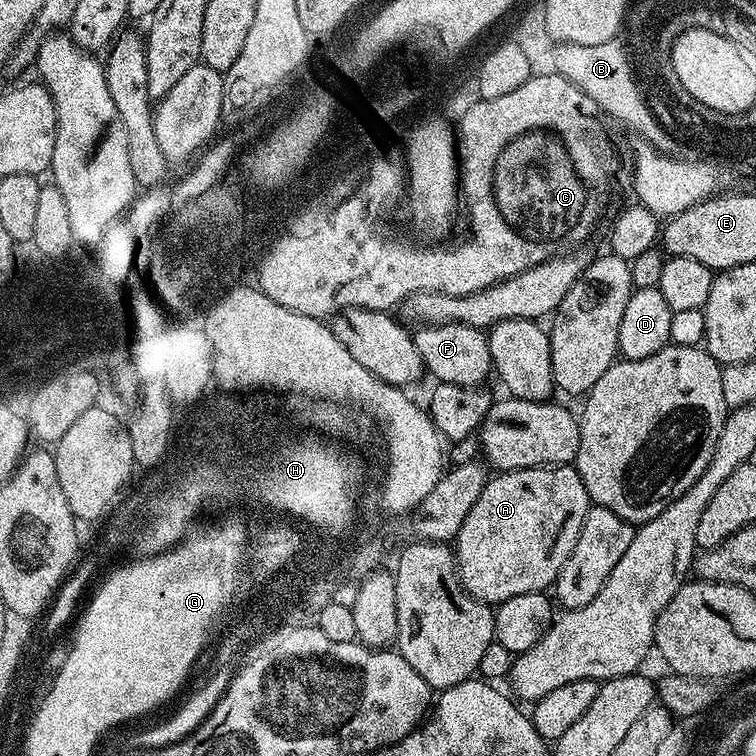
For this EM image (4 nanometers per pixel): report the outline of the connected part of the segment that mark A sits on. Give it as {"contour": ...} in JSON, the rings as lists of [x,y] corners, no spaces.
{"contour":[[[575,467],[523,468],[493,475],[484,485],[482,494],[478,494],[478,502],[470,506],[470,514],[466,514],[466,522],[462,522],[462,530],[458,530],[454,541],[460,585],[475,600],[483,600],[489,606],[498,606],[518,594],[551,589],[578,542],[589,507],[586,486],[582,486],[582,478]]]}

